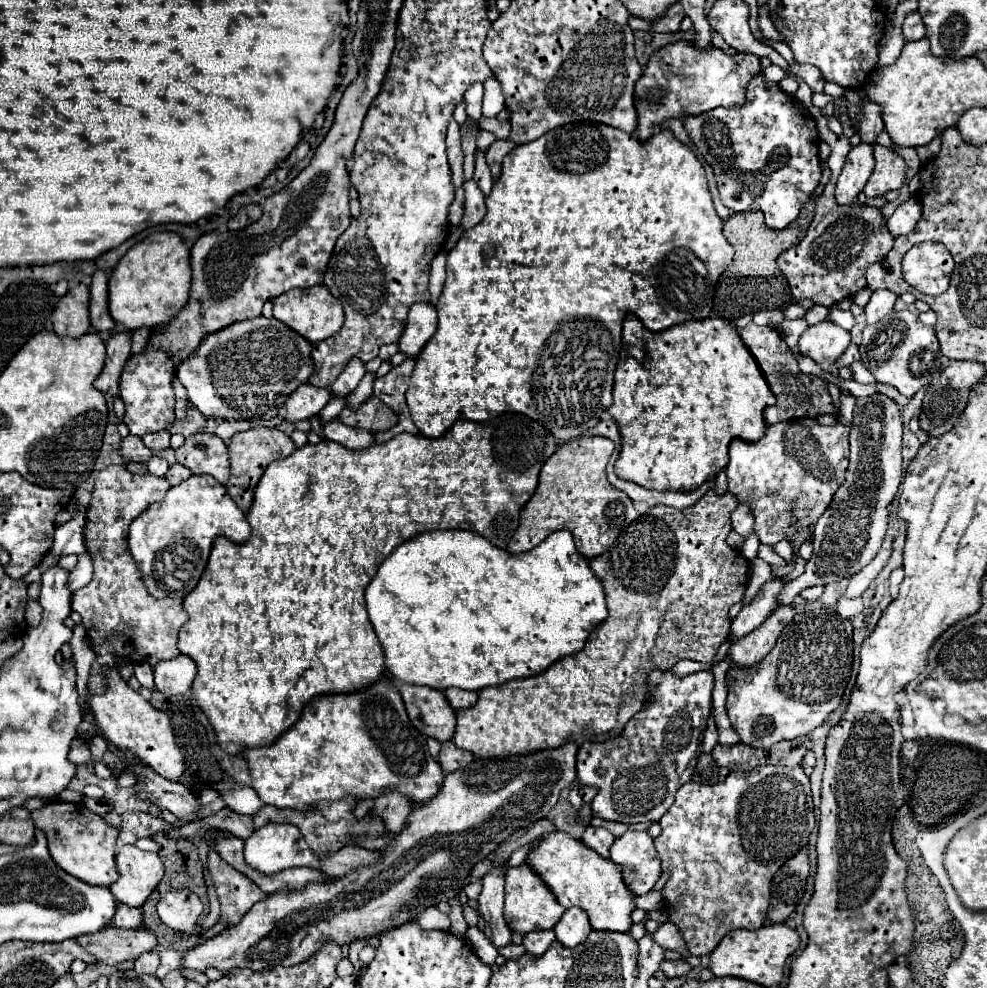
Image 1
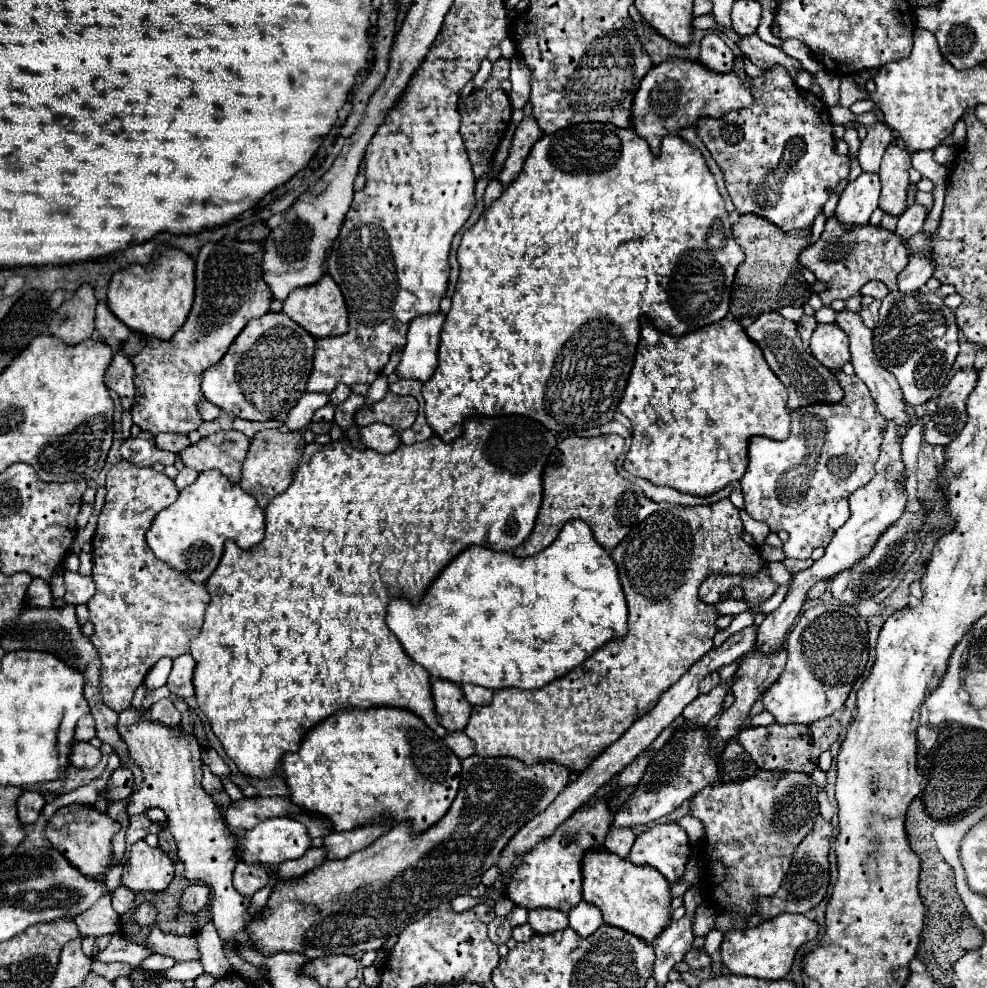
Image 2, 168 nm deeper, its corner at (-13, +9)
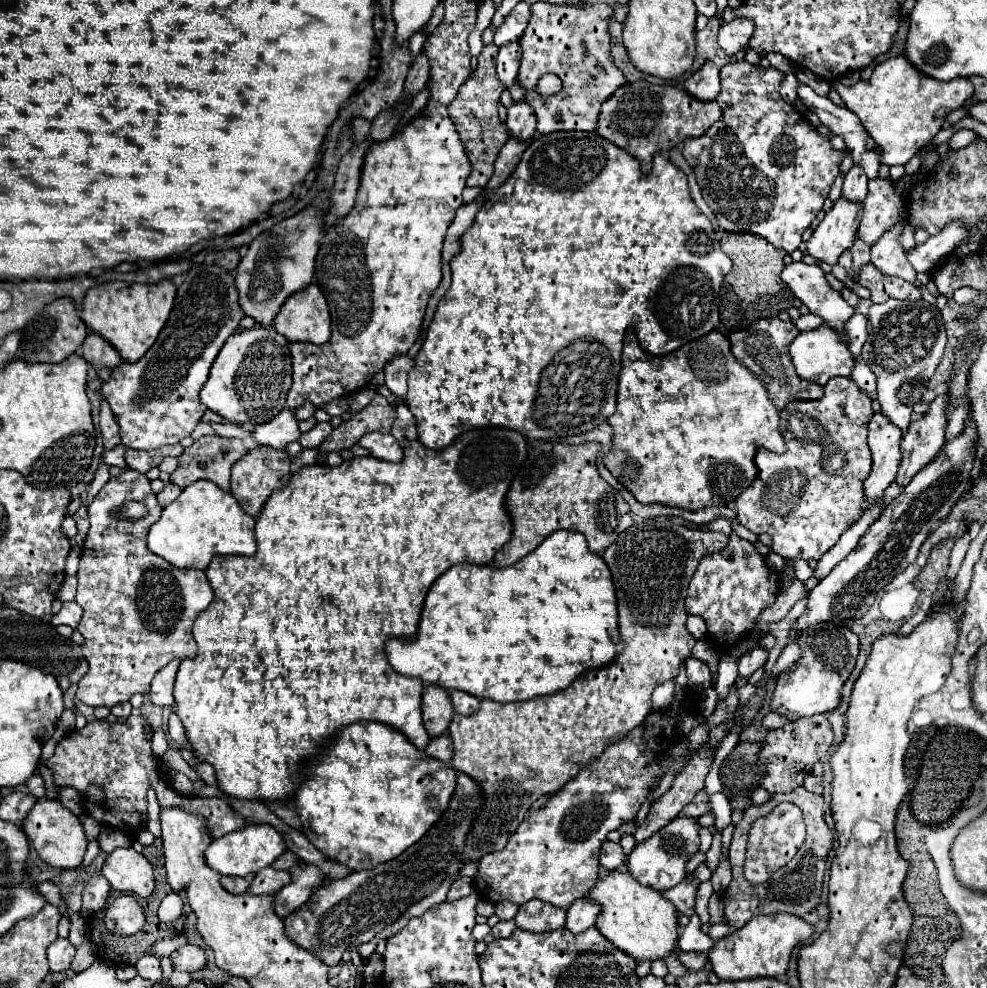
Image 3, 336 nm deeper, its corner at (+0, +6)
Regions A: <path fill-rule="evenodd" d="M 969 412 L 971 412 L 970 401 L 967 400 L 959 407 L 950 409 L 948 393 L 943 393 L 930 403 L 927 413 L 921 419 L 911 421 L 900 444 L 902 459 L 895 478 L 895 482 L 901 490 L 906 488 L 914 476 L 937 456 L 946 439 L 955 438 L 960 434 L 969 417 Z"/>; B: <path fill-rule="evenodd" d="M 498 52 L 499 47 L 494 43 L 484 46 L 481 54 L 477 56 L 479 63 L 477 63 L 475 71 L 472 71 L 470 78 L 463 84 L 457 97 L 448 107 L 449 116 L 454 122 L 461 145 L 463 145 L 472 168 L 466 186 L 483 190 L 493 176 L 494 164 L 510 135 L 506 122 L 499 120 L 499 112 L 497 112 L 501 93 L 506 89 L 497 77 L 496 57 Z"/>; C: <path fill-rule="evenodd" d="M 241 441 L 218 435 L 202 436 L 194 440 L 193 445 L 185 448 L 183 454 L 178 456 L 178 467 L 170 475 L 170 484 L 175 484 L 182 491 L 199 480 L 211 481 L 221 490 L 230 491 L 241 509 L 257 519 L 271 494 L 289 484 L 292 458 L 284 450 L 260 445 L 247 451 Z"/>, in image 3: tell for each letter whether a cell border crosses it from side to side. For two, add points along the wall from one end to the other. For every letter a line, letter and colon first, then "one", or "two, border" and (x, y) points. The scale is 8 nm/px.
A: two, border (950, 409), (946, 417), (945, 439)
B: one
C: two, border (248, 451), (231, 468), (229, 478), (230, 490)

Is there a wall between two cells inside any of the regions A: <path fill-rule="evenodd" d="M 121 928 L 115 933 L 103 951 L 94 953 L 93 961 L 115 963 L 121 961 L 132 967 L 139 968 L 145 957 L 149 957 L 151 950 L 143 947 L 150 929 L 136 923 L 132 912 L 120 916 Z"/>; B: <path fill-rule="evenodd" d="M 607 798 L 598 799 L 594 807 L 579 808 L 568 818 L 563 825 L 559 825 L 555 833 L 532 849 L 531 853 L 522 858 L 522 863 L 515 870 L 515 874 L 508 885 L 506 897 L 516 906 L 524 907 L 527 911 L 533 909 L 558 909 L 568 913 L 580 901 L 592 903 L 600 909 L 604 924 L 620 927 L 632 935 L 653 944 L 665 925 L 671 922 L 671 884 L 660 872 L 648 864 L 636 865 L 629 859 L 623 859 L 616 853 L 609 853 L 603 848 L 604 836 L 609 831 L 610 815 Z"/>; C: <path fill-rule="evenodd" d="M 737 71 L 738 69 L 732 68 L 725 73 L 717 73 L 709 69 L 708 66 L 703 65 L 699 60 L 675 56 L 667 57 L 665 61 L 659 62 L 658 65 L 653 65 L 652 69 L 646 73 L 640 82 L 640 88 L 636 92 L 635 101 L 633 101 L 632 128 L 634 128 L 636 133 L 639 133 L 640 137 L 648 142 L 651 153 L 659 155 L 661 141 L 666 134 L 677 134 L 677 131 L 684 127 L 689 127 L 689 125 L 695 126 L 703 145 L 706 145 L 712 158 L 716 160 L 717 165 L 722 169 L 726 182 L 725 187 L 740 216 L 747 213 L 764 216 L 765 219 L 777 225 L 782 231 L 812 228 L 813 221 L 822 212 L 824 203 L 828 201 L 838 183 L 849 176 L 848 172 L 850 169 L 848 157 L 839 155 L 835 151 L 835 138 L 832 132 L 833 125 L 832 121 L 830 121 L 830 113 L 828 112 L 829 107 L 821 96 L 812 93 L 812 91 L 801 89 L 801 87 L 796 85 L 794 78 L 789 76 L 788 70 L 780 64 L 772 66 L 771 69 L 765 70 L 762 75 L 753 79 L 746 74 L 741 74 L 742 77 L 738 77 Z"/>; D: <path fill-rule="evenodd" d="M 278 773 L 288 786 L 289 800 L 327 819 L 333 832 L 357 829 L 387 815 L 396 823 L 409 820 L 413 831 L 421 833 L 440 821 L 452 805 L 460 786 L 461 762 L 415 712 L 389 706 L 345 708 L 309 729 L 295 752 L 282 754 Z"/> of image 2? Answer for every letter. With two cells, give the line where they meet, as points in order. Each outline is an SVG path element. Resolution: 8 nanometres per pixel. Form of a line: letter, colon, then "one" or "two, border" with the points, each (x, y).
A: two, border (118, 933), (129, 940), (142, 944)
B: two, border (602, 848), (595, 847), (589, 849), (581, 857), (581, 897), (583, 899)
C: two, border (751, 79), (752, 102), (749, 105), (729, 109), (716, 117), (702, 116), (695, 125)
D: one

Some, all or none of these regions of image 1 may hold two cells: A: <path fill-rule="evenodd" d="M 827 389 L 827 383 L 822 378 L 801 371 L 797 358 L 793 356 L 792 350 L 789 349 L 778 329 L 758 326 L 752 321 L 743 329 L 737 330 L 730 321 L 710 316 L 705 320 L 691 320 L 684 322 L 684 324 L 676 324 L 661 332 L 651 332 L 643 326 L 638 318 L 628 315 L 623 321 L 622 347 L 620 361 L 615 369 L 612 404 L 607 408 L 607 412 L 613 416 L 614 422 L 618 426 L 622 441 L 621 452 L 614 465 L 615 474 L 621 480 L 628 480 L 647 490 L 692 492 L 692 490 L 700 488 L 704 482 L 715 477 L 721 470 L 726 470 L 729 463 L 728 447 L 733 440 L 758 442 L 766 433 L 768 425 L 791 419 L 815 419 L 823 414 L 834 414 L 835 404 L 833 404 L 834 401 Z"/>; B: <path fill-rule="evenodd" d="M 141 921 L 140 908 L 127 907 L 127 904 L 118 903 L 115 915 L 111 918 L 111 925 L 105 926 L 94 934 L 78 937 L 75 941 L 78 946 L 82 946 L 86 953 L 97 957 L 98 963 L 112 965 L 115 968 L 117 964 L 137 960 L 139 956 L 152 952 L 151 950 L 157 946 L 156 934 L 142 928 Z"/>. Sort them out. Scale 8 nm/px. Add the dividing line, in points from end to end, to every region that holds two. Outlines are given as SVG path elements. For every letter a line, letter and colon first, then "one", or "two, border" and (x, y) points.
A: two, border (739, 330), (740, 340), (754, 358), (775, 398), (775, 402), (763, 411), (768, 424)
B: two, border (111, 925), (125, 928), (141, 927)

